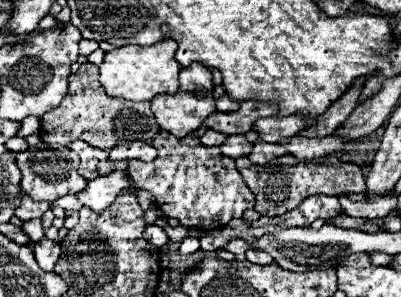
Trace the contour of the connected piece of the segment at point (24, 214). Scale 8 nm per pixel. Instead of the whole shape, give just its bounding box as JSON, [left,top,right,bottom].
[16,194,50,222]

